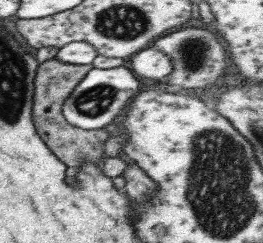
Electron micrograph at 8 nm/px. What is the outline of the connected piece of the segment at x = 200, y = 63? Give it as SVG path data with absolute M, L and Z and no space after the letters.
M186 27L178 29L168 35L159 37L150 43L150 47L164 53L172 64L172 71L164 79L168 85L178 85L182 89L196 89L196 87L208 87L228 73L225 62L226 49L224 43L213 29L198 29L198 27Z

